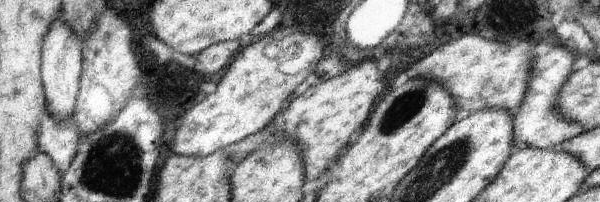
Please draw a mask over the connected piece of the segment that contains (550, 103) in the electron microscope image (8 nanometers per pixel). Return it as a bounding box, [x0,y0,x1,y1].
[513,46,583,150]

